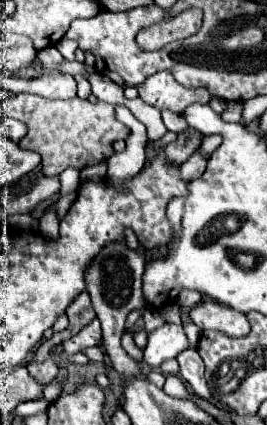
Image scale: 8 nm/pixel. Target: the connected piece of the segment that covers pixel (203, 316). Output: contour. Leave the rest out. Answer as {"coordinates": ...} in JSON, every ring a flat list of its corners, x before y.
{"coordinates":[[206,300,196,308,192,308,190,318,200,330,218,330,230,338,242,338,250,332,246,314,234,312,212,300]]}

